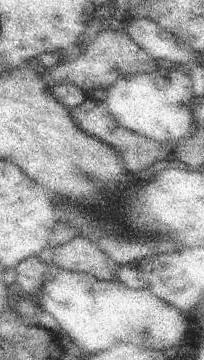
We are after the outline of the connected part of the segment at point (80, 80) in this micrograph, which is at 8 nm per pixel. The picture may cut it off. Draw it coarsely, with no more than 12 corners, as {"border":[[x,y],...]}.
{"border":[[99,31],[45,72],[89,92],[161,68],[129,33]]}

